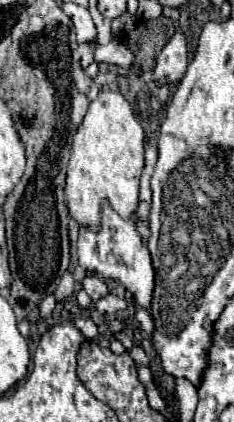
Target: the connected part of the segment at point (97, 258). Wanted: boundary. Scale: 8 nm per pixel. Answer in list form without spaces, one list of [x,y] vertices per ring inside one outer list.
[[[105,203],[103,205],[103,229],[99,233],[93,233],[91,229],[81,227],[79,241],[77,241],[77,255],[79,255],[79,265],[85,271],[97,273],[105,279],[121,281],[127,287],[127,291],[133,293],[135,303],[139,307],[151,305],[151,295],[155,289],[155,269],[151,263],[147,245],[143,245],[135,229],[135,215],[129,221],[125,221]]]

